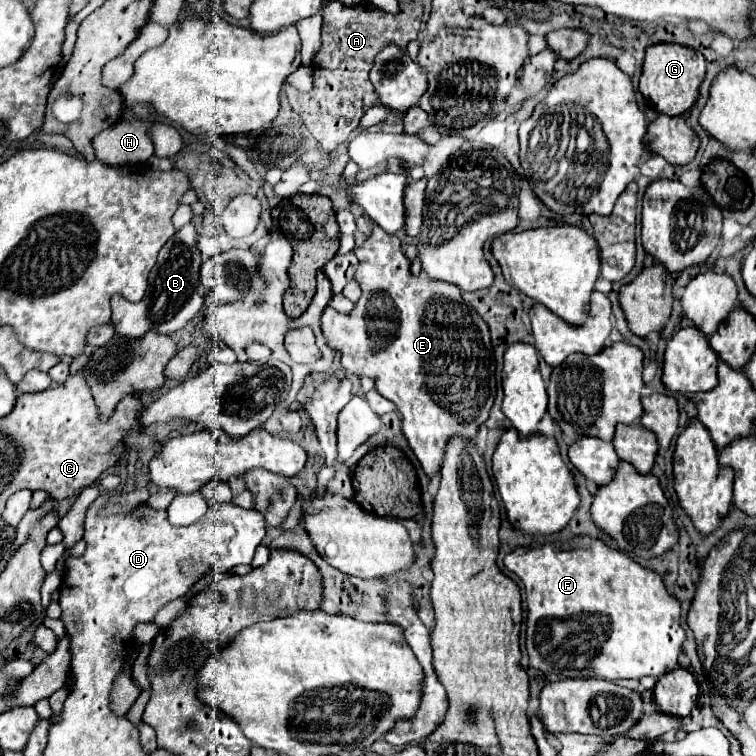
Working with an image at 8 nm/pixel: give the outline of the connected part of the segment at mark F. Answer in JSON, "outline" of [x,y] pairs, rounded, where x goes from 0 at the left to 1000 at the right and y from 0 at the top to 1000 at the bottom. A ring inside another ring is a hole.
{"outline":[[[762,709],[746,720],[722,717],[714,722],[683,725],[667,738],[667,749],[680,757],[696,783],[696,860],[701,881],[741,897],[873,897],[897,881],[897,868],[907,847],[899,828],[899,796],[889,788],[870,757],[847,749],[831,733],[802,722],[791,712]]]}

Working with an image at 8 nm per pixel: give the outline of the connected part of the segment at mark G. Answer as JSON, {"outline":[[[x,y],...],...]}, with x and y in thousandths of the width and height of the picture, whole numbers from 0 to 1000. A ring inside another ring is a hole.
{"outline":[[[873,56],[854,66],[852,95],[847,103],[847,122],[852,124],[852,130],[862,135],[865,146],[878,148],[884,153],[897,153],[918,140],[931,95],[934,95],[934,82],[923,66],[902,58]]]}

